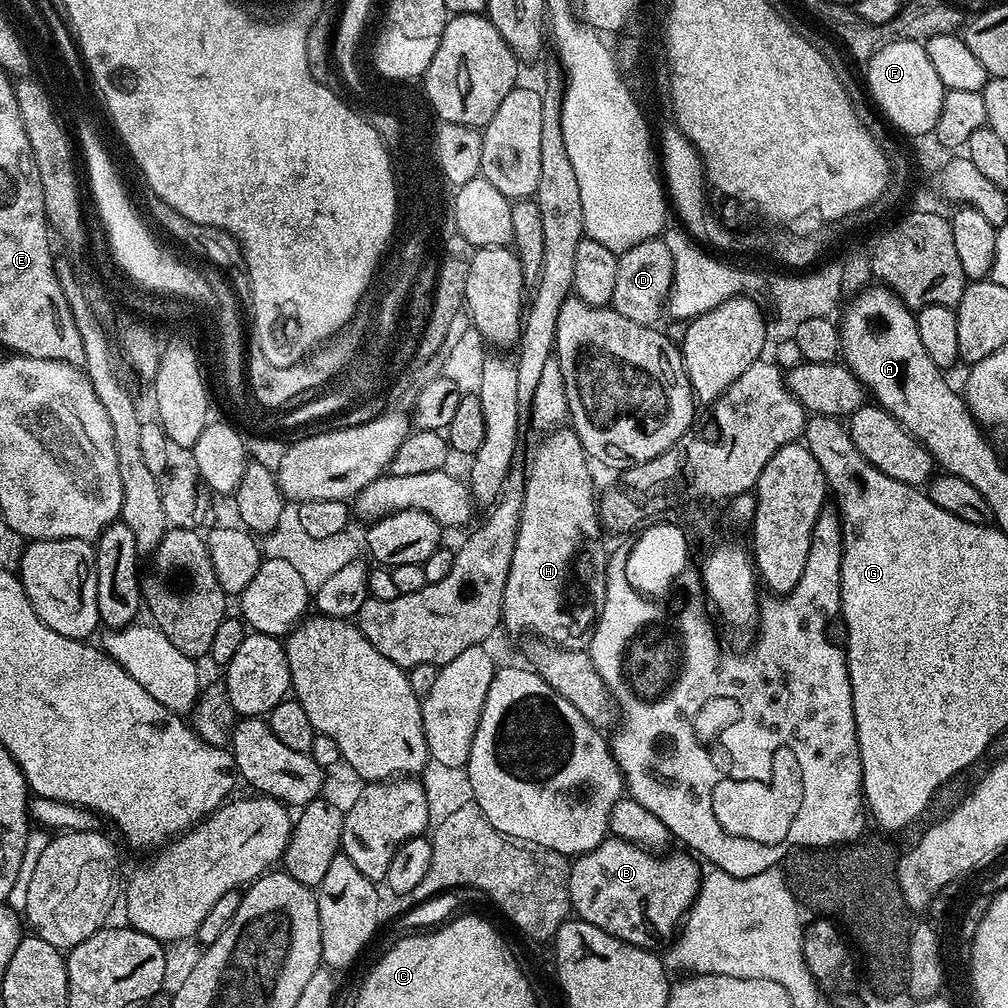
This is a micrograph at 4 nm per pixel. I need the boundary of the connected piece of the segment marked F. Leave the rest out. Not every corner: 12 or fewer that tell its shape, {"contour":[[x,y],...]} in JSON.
{"contour":[[918,40],[882,46],[868,88],[905,137],[936,131],[945,86]]}

